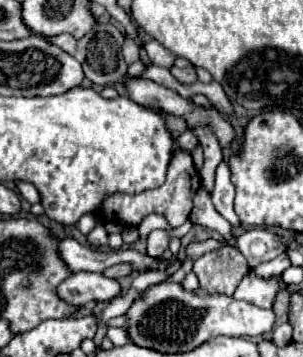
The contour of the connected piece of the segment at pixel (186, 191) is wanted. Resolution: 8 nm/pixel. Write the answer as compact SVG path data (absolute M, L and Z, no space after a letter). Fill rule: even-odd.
M177 150L173 154L171 164L169 164L167 180L165 180L165 184L161 188L145 190L145 192L135 194L135 196L129 196L129 194L113 194L113 196L109 196L101 204L101 208L97 212L99 212L99 216L103 220L119 220L119 222L125 222L129 226L137 226L147 214L161 214L170 226L179 227L189 219L193 208L193 196L199 190L199 186L201 186L201 178L199 178L197 168L193 166L191 154Z

